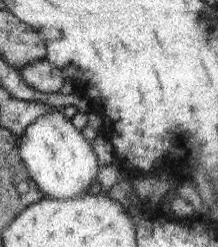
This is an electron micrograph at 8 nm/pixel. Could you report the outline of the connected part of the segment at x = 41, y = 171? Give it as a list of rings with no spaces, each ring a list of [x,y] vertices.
[[[58,107],[29,124],[18,137],[16,149],[18,161],[24,164],[27,176],[37,184],[46,199],[68,200],[82,197],[88,193],[99,173],[100,163],[93,145]]]

